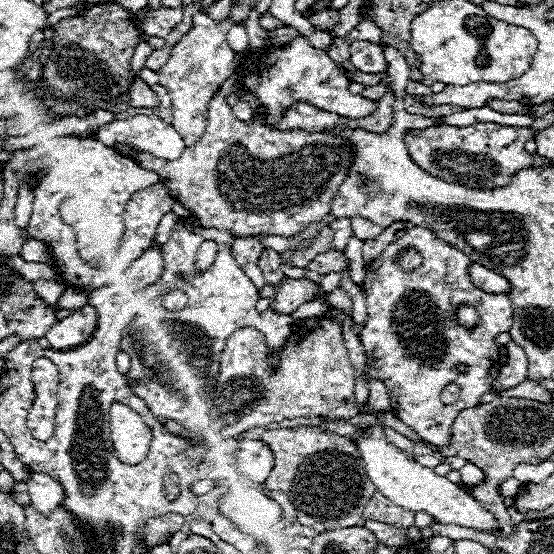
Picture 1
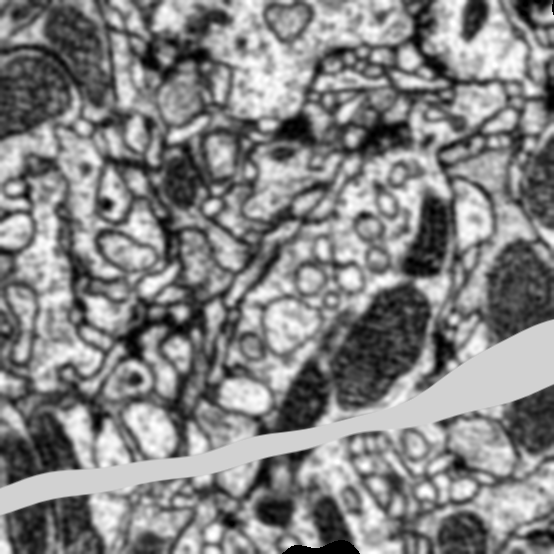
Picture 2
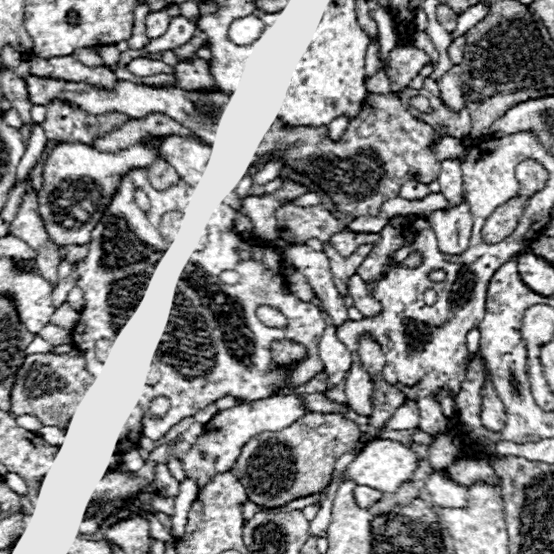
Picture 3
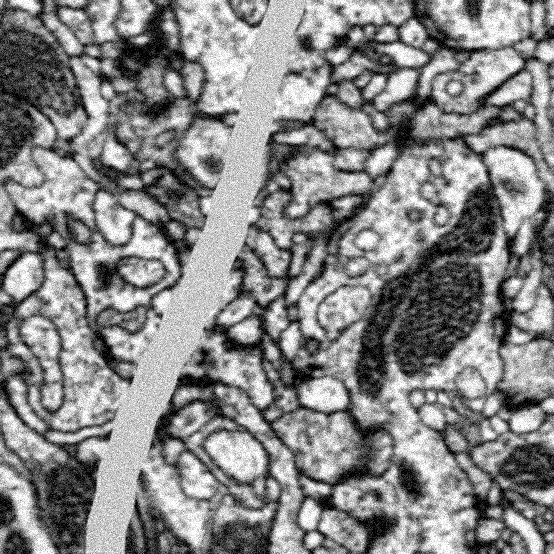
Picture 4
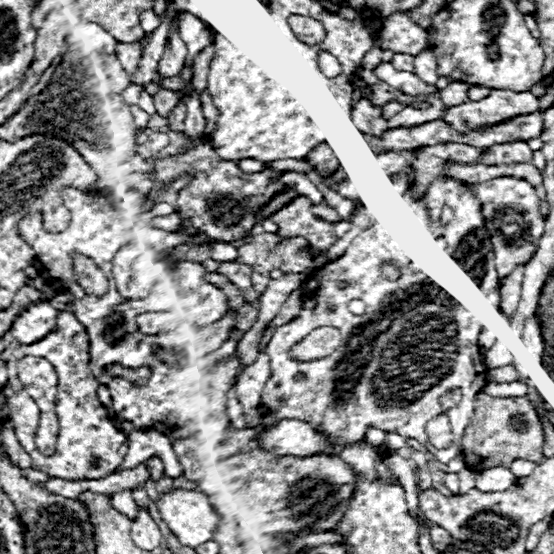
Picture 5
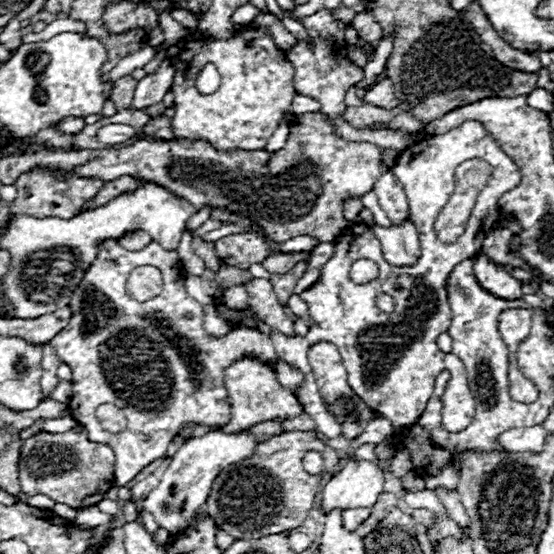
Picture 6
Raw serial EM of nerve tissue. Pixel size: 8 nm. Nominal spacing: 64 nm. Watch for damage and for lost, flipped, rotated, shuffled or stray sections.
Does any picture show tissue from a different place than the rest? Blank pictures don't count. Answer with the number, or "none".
none

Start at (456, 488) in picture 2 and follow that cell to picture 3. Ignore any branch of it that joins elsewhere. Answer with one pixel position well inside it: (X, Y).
(53, 436)

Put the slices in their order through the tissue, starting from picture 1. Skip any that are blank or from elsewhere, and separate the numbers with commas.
1, 6, 3, 5, 4, 2

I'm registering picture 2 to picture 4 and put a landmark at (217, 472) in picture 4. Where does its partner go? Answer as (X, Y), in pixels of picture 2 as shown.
(136, 455)

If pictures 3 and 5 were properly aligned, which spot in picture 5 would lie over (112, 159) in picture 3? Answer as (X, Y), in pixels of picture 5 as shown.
(471, 184)

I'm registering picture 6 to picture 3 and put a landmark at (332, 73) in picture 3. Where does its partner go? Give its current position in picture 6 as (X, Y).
(260, 101)

